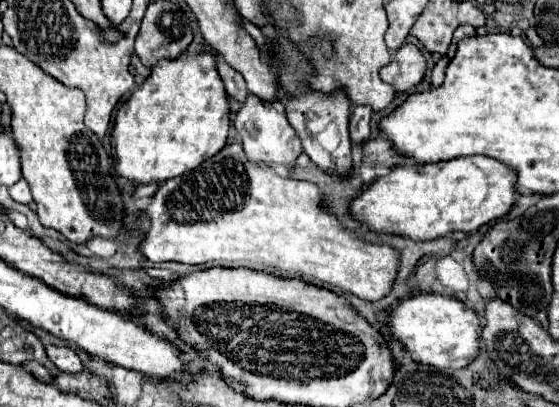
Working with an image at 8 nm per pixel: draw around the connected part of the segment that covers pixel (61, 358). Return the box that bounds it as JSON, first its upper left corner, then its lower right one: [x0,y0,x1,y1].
[47,346,83,374]

